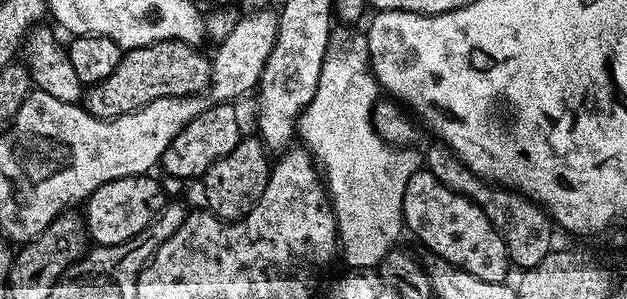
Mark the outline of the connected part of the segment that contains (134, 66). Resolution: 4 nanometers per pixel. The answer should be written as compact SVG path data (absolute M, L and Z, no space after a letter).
M166 40L150 44L147 48L132 48L124 51L121 62L109 78L90 85L85 92L85 107L89 114L102 120L112 120L138 108L145 107L157 98L173 98L174 96L198 96L206 93L208 84L211 83L211 61L199 53L200 49L194 44L186 44L184 40Z

